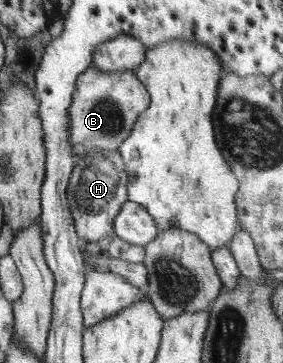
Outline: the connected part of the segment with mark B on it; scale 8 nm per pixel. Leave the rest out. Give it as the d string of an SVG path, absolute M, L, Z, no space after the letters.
M97 66L89 67L77 80L77 90L69 108L69 143L73 143L76 158L83 159L93 149L120 151L142 112L145 112L151 103L152 96L145 84L139 80L135 70L103 72Z

